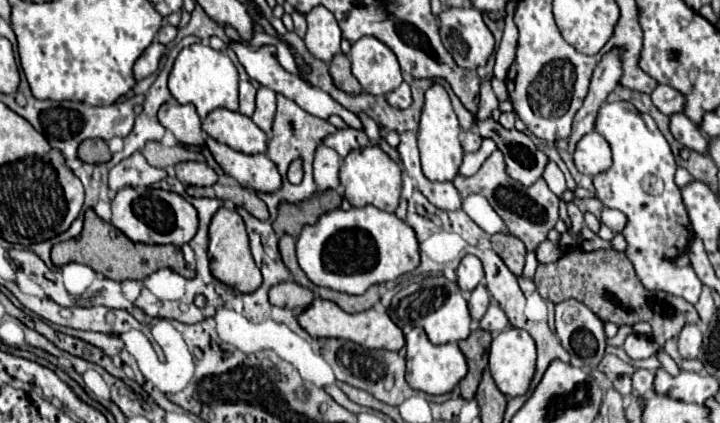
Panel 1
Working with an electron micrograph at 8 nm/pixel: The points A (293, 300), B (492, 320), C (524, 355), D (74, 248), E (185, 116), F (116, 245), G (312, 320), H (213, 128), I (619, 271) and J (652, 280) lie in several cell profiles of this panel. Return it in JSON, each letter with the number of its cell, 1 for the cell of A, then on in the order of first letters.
{"A":1,"B":2,"C":3,"D":4,"E":5,"F":4,"G":6,"H":7,"I":8,"J":9}

